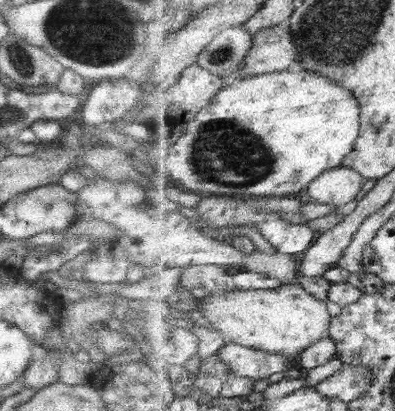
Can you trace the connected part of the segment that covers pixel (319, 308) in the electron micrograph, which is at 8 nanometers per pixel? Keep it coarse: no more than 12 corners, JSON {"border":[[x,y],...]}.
{"border":[[298,284],[219,289],[201,311],[225,342],[293,359],[330,337]]}

